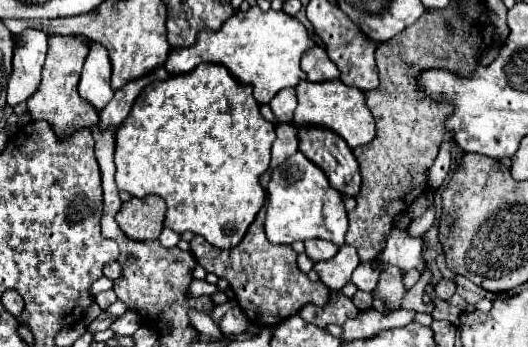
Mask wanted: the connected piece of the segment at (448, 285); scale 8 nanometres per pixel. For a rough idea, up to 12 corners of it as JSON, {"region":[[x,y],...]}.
{"region":[[441,279],[435,295],[449,301],[455,293],[455,281]]}

